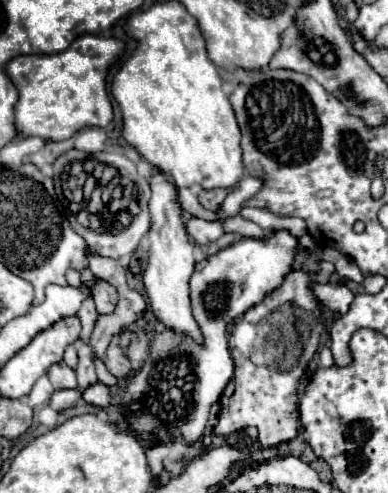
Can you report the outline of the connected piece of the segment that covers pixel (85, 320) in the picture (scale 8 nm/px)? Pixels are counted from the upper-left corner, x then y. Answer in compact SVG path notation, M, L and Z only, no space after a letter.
M89 295L89 297L85 297L85 301L83 301L83 305L81 305L81 309L79 309L77 317L79 317L79 321L81 321L79 341L89 343L91 333L93 333L93 327L95 327L95 321L97 321L97 317L99 317L99 313L97 313L97 309L95 309L95 303L93 303L91 295Z

